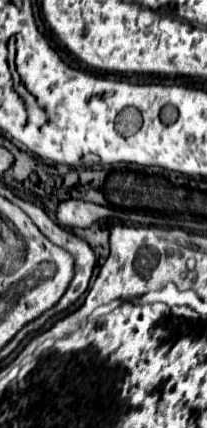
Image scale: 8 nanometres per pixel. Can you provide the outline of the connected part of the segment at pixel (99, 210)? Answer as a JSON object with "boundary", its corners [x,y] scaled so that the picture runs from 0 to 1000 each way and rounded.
{"boundary":[[[329,465],[300,470],[271,488],[271,512],[300,530],[357,535],[357,530],[435,530],[473,512],[541,507],[531,484],[493,484],[464,474],[425,474],[396,465]]]}

